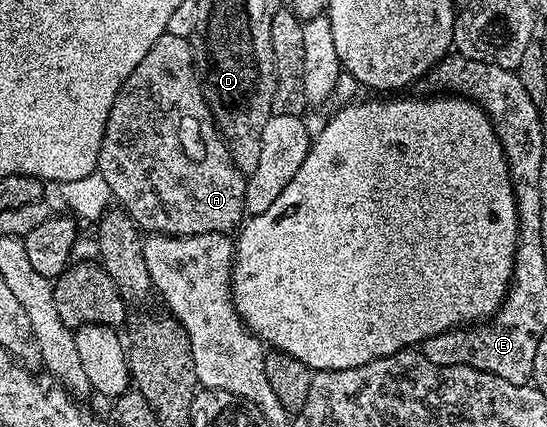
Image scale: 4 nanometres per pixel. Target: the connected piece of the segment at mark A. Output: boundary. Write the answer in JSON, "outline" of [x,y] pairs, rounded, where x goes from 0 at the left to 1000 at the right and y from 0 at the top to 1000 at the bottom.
{"outline":[[[298,77],[282,110],[274,110],[267,138],[260,138],[260,148],[238,166],[201,251],[176,393],[186,419],[201,429],[207,464],[227,478],[221,480],[225,496],[238,501],[265,548],[346,555],[417,546],[448,515],[450,410],[424,384],[417,342],[380,253],[380,234],[373,227],[347,122],[346,89]]]}

